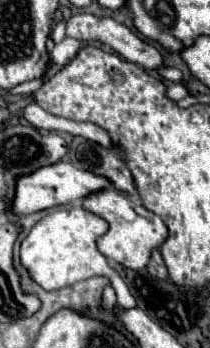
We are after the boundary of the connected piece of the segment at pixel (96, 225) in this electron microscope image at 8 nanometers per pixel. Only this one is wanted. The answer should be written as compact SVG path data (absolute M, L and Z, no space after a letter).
M75 203L71 209L51 211L31 229L31 233L21 243L21 263L29 269L31 277L47 291L61 289L65 285L73 285L95 275L103 275L117 291L117 301L121 303L121 307L135 307L135 299L129 293L125 281L119 277L119 273L115 273L115 269L109 267L107 259L97 249L97 239L105 235L107 229L109 223L103 217L87 211L81 203Z

